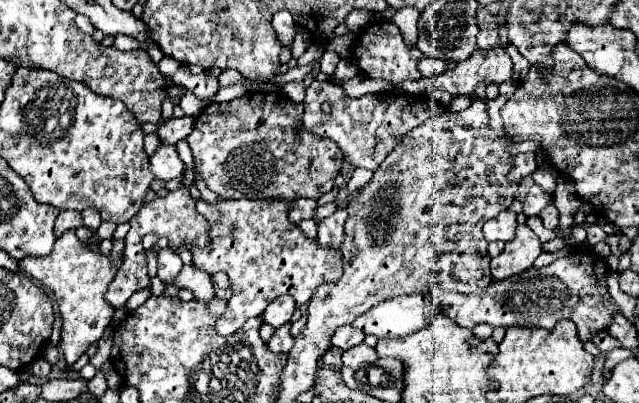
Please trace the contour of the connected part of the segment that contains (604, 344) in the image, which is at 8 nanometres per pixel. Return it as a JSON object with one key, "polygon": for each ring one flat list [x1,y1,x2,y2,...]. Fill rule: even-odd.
{"polygon":[[604,329,604,331,598,331,598,333,592,337,592,341,594,341,594,343,598,345,598,349,604,351,604,353,608,353,608,351,620,347,620,343,618,343,606,329]]}

